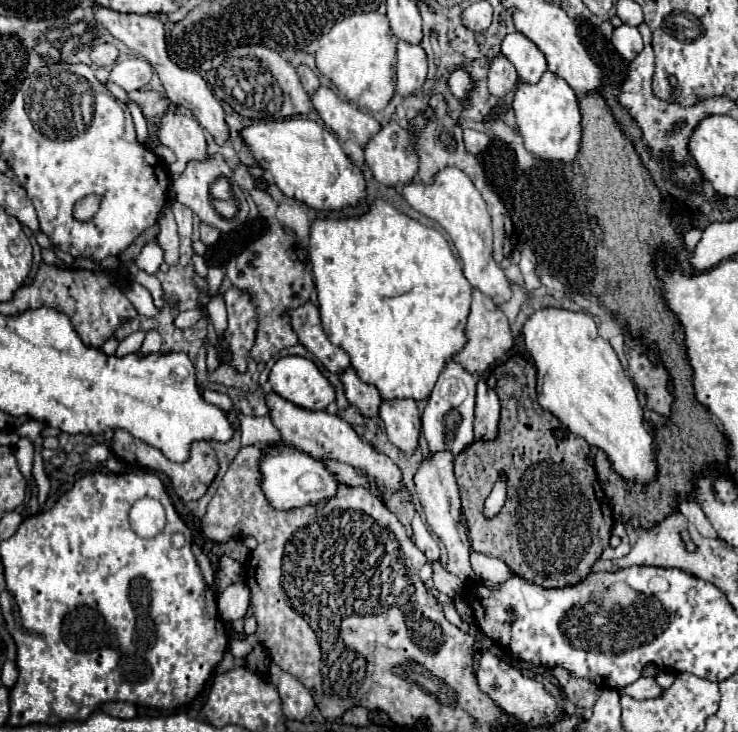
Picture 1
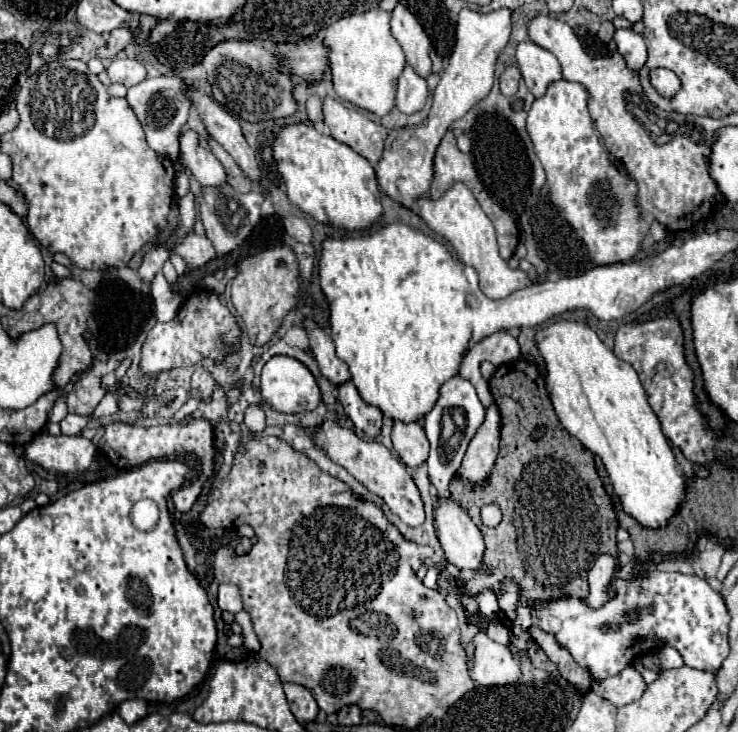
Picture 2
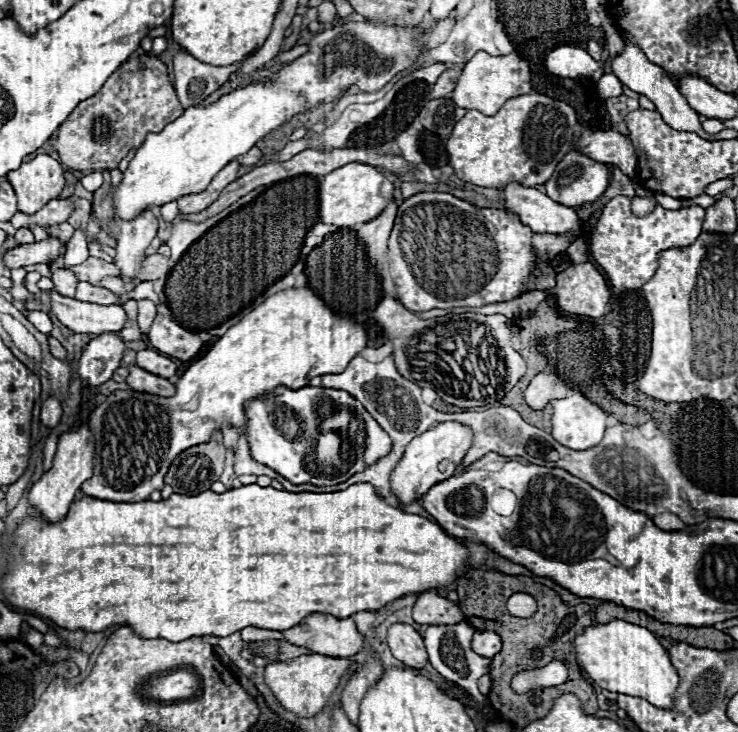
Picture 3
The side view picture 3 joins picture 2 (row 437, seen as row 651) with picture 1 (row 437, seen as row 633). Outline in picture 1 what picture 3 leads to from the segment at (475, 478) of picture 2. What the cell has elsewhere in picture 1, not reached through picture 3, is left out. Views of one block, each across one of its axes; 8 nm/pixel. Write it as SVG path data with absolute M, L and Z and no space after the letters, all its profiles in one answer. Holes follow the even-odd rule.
M480 376L476 384L476 418L474 418L474 438L492 440L496 438L500 418L500 400L494 390L488 388L486 380Z

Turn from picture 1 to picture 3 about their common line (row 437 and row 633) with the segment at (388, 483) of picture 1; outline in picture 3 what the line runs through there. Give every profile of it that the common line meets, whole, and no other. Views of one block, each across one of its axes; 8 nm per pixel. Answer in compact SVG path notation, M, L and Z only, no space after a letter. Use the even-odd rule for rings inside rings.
M306 616L298 628L288 628L284 640L304 646L324 656L352 656L362 650L364 636L358 632L352 618L338 620L336 616Z

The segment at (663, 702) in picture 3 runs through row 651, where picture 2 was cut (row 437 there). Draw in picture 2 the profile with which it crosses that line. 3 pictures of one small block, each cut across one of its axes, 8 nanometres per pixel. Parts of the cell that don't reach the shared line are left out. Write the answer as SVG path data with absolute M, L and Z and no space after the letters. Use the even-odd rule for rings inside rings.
M558 320L558 322L550 322L550 324L544 324L542 328L538 328L536 330L536 348L538 348L538 352L540 352L540 356L544 358L544 362L546 362L546 370L548 370L548 376L546 376L546 380L548 380L548 388L546 388L546 392L548 392L548 396L550 396L550 400L552 400L552 406L554 406L554 410L556 410L556 416L558 416L558 420L560 420L560 424L576 438L576 440L580 440L580 444L584 446L584 448L588 448L590 452L594 452L594 454L598 454L600 458L602 458L602 462L604 462L604 468L606 468L606 472L608 472L608 476L610 476L610 480L612 480L612 484L614 484L614 492L620 496L620 502L622 502L622 508L630 514L630 516L634 516L642 526L646 526L646 528L660 528L662 524L666 524L666 520L670 518L670 516L674 516L674 512L678 510L678 504L682 502L682 492L684 492L684 476L680 476L678 474L678 470L676 470L676 458L674 458L674 454L672 454L672 450L670 450L670 446L668 446L668 438L662 434L662 430L660 430L660 424L658 424L658 418L656 418L656 414L652 412L652 408L650 408L650 404L648 404L648 400L646 400L646 392L644 392L644 388L642 388L642 384L640 384L640 380L638 380L638 374L636 374L636 370L630 366L630 364L626 364L624 360L620 360L620 358L616 358L616 354L598 338L598 334L588 326L588 324L584 324L584 322L576 322L576 320Z

